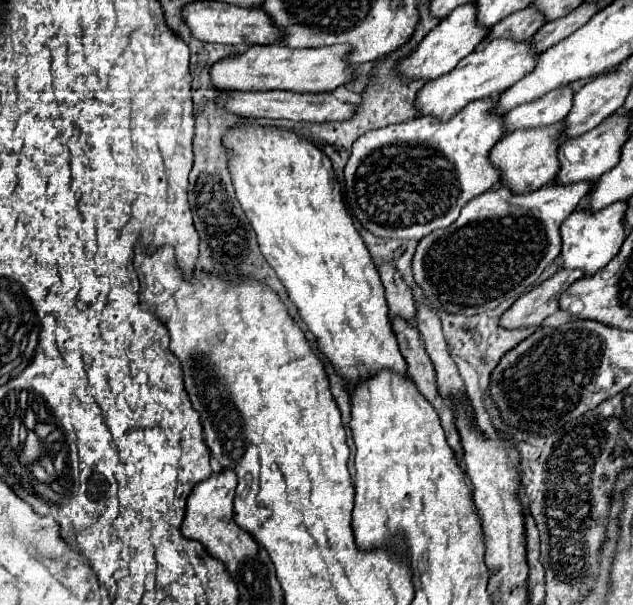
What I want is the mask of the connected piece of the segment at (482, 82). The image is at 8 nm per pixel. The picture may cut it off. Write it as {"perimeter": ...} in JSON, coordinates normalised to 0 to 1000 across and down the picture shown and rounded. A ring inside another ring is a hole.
{"perimeter":[[[799,63],[777,66],[774,73],[768,73],[768,79],[739,89],[730,102],[724,102],[724,109],[714,119],[676,132],[657,155],[654,165],[657,192],[679,192],[695,202],[708,202],[711,195],[717,195],[717,188],[724,188],[724,182],[730,182],[749,165],[787,162],[799,145],[806,145],[825,126],[831,126],[844,112],[844,106],[847,106],[847,93],[840,89],[831,69],[815,73],[812,66],[799,66]]]}

